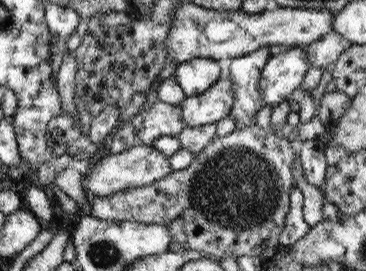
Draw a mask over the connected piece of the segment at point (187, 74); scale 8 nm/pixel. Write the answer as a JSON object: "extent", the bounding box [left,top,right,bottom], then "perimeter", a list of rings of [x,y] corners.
{"extent":[173,58,219,97],"perimeter":[[[197,58],[174,68],[173,77],[187,97],[208,91],[219,79],[219,63],[212,59]]]}

